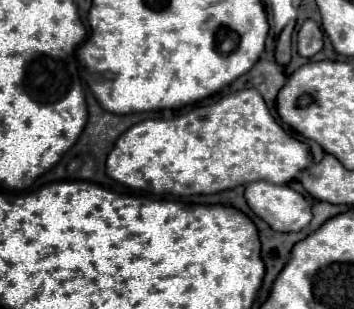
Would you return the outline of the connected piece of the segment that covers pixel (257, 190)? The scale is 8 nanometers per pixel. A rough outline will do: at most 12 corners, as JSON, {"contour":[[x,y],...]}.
{"contour":[[248,183],[248,207],[274,231],[300,231],[308,201],[288,185]]}

